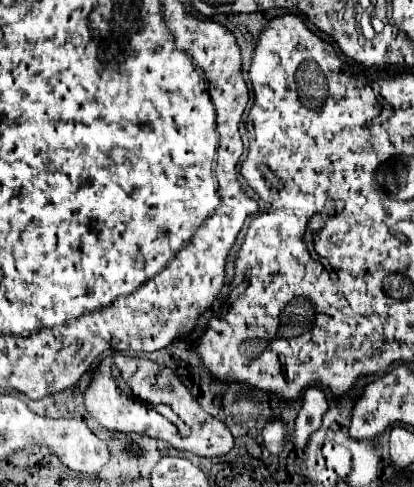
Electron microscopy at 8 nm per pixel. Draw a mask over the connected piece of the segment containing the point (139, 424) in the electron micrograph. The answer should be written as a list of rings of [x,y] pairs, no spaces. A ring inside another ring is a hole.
[[[124,354],[106,356],[94,372],[94,380],[84,398],[86,410],[110,430],[146,434],[156,440],[168,442],[176,450],[192,452],[206,458],[224,456],[234,448],[234,436],[230,434],[228,426],[202,410],[200,402],[174,374],[174,370],[160,366],[148,358]],[[174,420],[182,420],[186,424],[184,436],[180,434],[180,428],[174,424]]]

